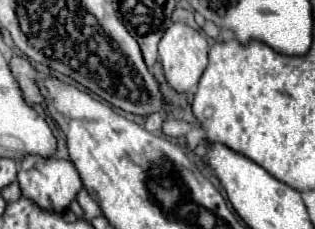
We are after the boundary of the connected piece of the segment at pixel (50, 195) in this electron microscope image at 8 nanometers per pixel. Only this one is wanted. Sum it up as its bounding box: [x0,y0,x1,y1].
[17,155,83,211]

